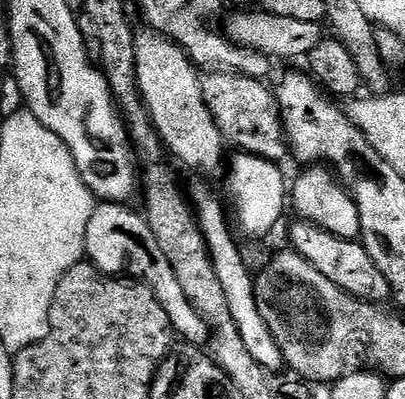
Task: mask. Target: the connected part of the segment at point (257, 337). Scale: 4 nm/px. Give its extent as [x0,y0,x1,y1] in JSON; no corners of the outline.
[195,195,284,373]

